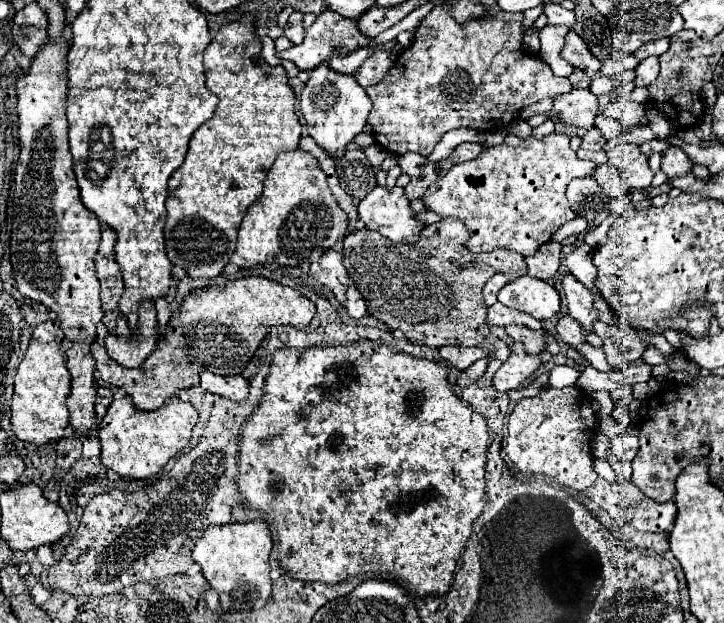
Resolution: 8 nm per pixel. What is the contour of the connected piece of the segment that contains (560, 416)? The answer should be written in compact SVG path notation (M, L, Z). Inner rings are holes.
M548 386L542 388L540 394L522 398L514 406L510 412L504 450L520 474L542 478L546 482L580 492L592 486L598 478L592 468L594 456L590 450L594 428L588 424L596 424L596 414L592 410L590 398L584 392L574 386L562 390Z

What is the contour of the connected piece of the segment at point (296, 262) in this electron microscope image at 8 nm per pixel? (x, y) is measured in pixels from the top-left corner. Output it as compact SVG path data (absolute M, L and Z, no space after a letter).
M302 150L282 152L268 170L262 196L248 208L242 220L242 226L238 230L236 250L230 258L230 264L238 268L254 268L260 264L280 264L280 266L302 266L306 262L312 264L320 260L320 256L346 234L346 226L348 226L348 216L342 212L340 204L330 194L326 174L318 166L318 160Z

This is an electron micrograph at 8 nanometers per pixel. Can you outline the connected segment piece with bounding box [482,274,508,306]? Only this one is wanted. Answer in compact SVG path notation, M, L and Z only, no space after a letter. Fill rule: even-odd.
M494 274L494 276L484 284L482 296L484 296L486 306L492 306L492 304L496 302L496 294L498 294L498 290L500 290L506 282L508 282L508 276L504 276L504 274Z

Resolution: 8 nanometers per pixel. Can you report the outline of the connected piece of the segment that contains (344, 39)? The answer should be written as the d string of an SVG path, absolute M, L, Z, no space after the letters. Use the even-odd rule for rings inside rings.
M324 10L324 14L320 14L316 18L316 22L306 30L306 36L304 36L304 42L298 44L298 46L292 46L284 52L280 52L278 56L282 60L290 60L294 62L300 70L312 70L316 68L318 64L324 64L328 62L330 54L334 48L342 48L344 52L350 52L350 50L356 50L360 46L368 46L370 44L370 38L360 34L360 30L356 28L356 22L354 20L348 20L348 18L342 18L340 14L332 12L332 10Z

